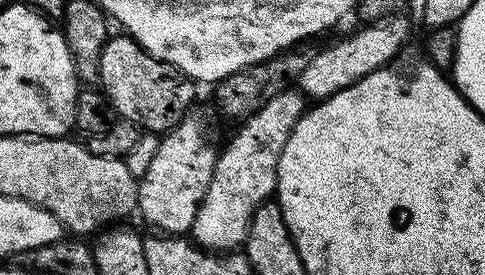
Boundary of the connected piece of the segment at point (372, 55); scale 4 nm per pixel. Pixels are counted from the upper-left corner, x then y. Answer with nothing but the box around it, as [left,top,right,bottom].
[298,17,408,100]

